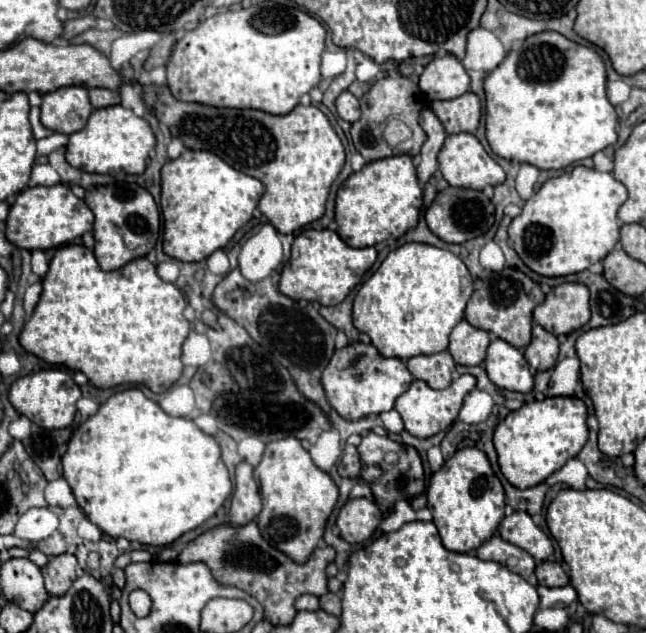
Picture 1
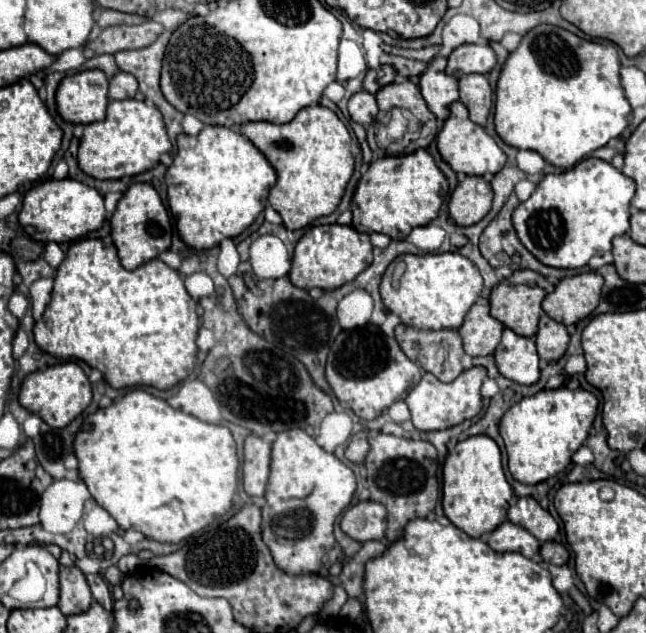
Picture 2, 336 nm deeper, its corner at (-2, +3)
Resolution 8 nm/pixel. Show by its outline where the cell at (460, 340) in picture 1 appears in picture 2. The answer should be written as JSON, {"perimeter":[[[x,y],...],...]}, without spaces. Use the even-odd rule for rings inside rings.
{"perimeter":[[[473,305],[459,327],[463,349],[471,357],[491,355],[501,339],[501,331],[503,325],[489,315],[489,305]]]}

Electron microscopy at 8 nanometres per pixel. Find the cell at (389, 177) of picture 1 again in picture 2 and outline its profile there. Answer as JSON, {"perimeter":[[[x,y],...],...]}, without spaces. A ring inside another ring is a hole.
{"perimeter":[[[417,149],[409,155],[381,157],[369,165],[355,189],[351,227],[359,233],[383,233],[391,239],[407,239],[415,227],[427,225],[437,217],[447,191],[445,175],[425,149]]]}

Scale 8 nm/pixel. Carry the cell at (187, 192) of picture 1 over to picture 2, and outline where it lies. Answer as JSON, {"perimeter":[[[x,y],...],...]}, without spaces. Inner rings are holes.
{"perimeter":[[[207,125],[199,135],[179,135],[177,137],[177,155],[171,163],[171,167],[165,173],[165,185],[167,185],[167,201],[171,215],[177,223],[177,233],[183,243],[187,243],[193,249],[211,249],[219,245],[227,237],[241,235],[263,211],[267,203],[269,189],[275,185],[277,175],[269,161],[247,141],[237,129],[227,127],[211,127]]]}

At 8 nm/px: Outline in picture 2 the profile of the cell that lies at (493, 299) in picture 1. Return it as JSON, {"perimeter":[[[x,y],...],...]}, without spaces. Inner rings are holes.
{"perimeter":[[[541,277],[541,287],[501,281],[491,289],[489,307],[491,315],[505,327],[523,337],[533,337],[537,333],[537,323],[541,315],[541,301],[553,291],[553,285]]]}

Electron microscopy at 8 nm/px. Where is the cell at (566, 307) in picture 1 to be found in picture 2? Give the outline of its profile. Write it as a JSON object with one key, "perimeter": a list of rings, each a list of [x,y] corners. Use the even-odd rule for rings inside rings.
{"perimeter":[[[581,273],[565,277],[555,291],[543,299],[543,311],[563,325],[579,323],[599,305],[603,277],[599,273]]]}

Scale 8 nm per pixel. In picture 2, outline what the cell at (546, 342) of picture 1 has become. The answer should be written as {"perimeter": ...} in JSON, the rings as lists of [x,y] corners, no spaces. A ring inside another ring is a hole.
{"perimeter":[[[541,315],[539,321],[539,331],[537,331],[537,353],[543,361],[559,361],[567,349],[569,343],[569,333],[565,325],[553,321],[549,315]]]}

